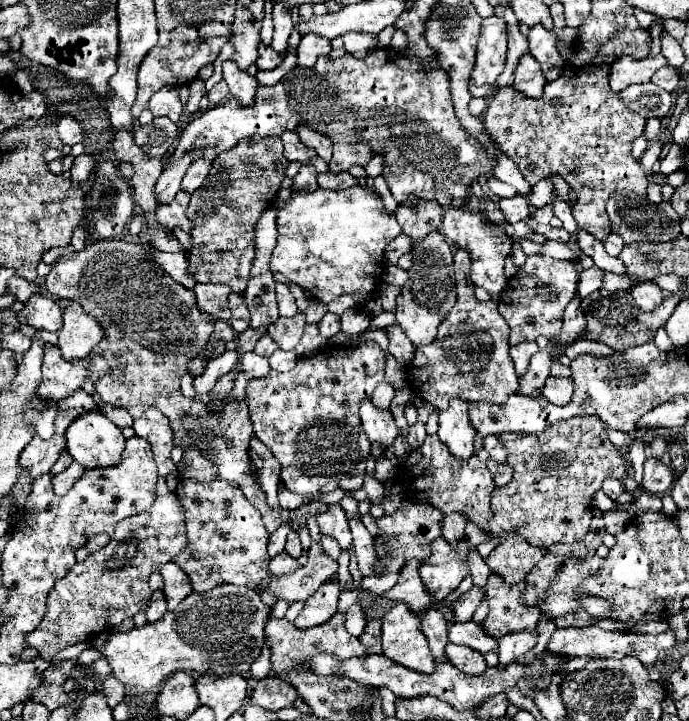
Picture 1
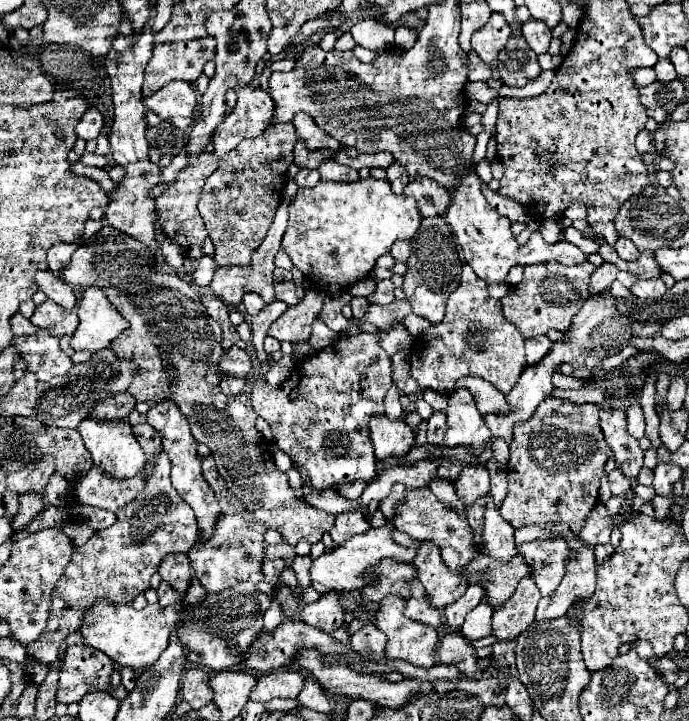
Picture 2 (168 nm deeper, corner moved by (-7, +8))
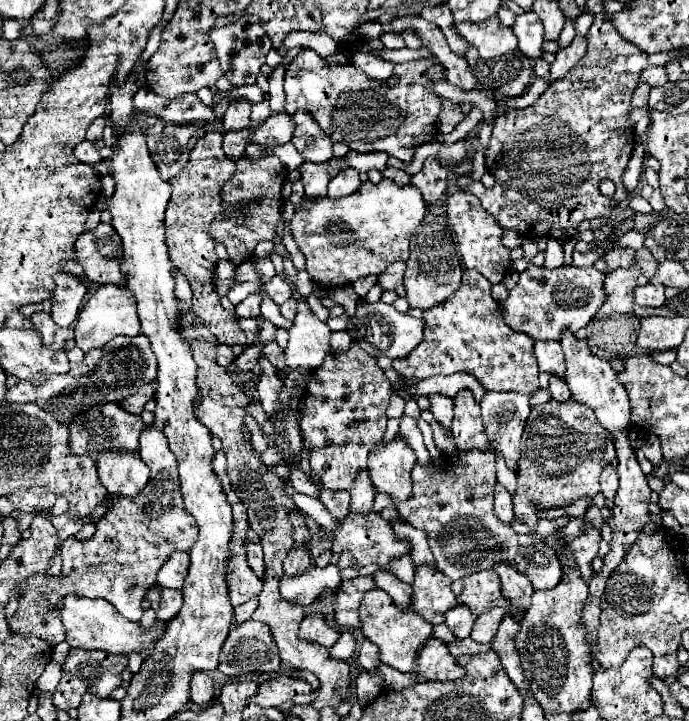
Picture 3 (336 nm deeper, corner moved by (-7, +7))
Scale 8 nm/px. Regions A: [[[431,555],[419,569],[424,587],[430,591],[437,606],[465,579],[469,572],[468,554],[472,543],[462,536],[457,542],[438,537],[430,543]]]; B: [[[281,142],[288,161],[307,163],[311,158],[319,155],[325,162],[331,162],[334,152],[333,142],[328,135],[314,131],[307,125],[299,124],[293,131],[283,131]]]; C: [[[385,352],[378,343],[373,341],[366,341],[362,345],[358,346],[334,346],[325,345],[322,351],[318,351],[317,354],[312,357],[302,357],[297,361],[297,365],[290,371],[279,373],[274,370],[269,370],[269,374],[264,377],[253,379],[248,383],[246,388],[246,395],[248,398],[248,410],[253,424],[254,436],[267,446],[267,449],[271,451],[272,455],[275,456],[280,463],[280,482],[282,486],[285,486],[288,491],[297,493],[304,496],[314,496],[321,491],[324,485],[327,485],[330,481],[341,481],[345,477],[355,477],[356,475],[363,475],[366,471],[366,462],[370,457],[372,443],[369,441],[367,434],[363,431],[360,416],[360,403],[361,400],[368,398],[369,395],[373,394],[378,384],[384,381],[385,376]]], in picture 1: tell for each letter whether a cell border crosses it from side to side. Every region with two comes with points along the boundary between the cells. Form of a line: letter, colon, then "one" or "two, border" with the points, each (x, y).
A: one
B: two, border (295, 130), (299, 139), (317, 154)
C: one

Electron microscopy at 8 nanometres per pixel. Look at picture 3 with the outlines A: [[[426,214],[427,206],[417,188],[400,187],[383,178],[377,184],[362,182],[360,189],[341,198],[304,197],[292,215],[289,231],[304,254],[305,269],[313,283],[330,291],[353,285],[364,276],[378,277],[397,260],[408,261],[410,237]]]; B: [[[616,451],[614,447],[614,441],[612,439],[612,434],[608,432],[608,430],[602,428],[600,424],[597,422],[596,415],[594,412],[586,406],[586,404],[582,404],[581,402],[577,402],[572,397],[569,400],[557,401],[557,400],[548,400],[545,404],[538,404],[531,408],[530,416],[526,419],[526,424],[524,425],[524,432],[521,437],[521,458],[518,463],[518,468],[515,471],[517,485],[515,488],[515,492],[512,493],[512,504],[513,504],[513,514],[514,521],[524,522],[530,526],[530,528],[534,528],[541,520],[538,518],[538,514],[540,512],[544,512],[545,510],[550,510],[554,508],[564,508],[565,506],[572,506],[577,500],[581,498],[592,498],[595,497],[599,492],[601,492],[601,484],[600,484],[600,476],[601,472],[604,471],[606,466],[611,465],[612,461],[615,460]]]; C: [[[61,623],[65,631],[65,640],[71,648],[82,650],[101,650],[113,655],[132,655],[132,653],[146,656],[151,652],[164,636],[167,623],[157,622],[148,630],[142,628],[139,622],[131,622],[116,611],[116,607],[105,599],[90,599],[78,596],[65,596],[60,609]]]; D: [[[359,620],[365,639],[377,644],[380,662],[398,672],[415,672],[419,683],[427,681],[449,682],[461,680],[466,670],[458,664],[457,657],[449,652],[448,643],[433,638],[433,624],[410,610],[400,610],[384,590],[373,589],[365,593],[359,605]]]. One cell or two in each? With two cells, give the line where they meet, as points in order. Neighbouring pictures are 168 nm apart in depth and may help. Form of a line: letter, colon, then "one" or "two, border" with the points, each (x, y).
A: one
B: one
C: one
D: two, border (432, 637), (419, 650), (419, 654), (416, 657), (417, 672)

